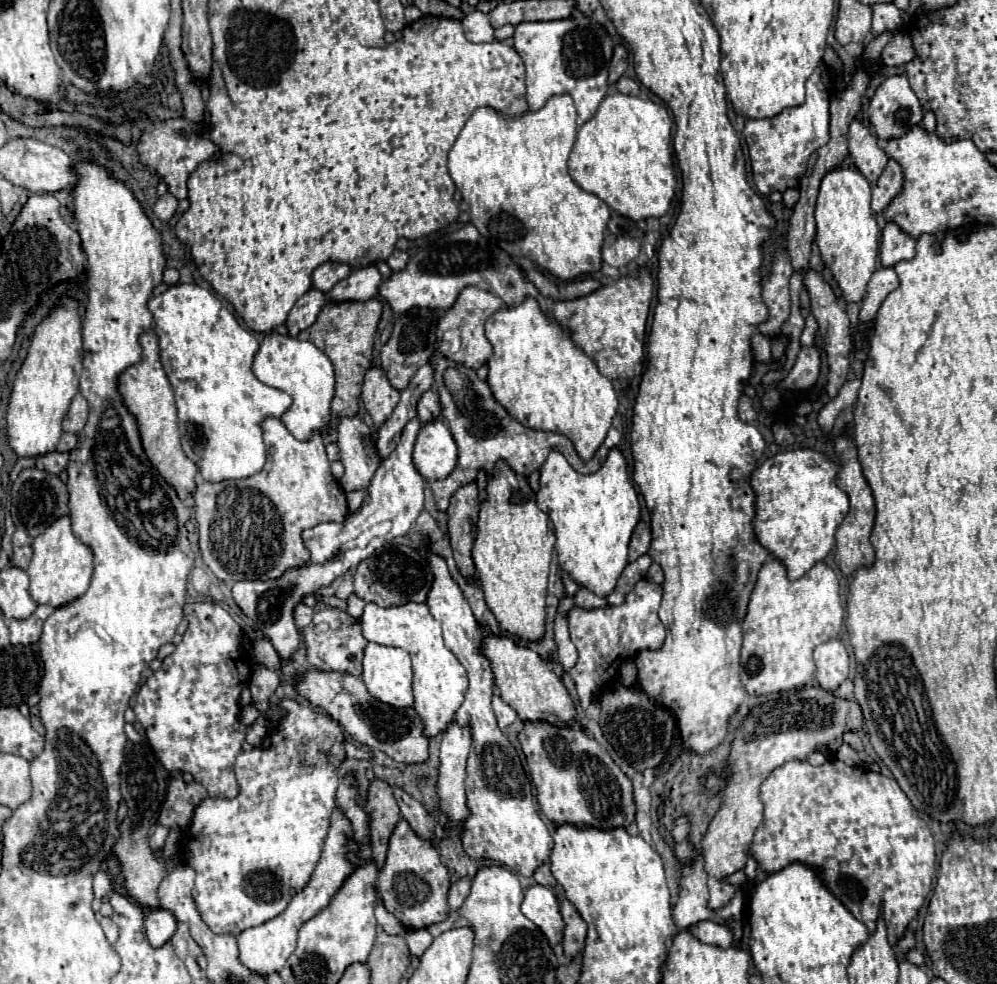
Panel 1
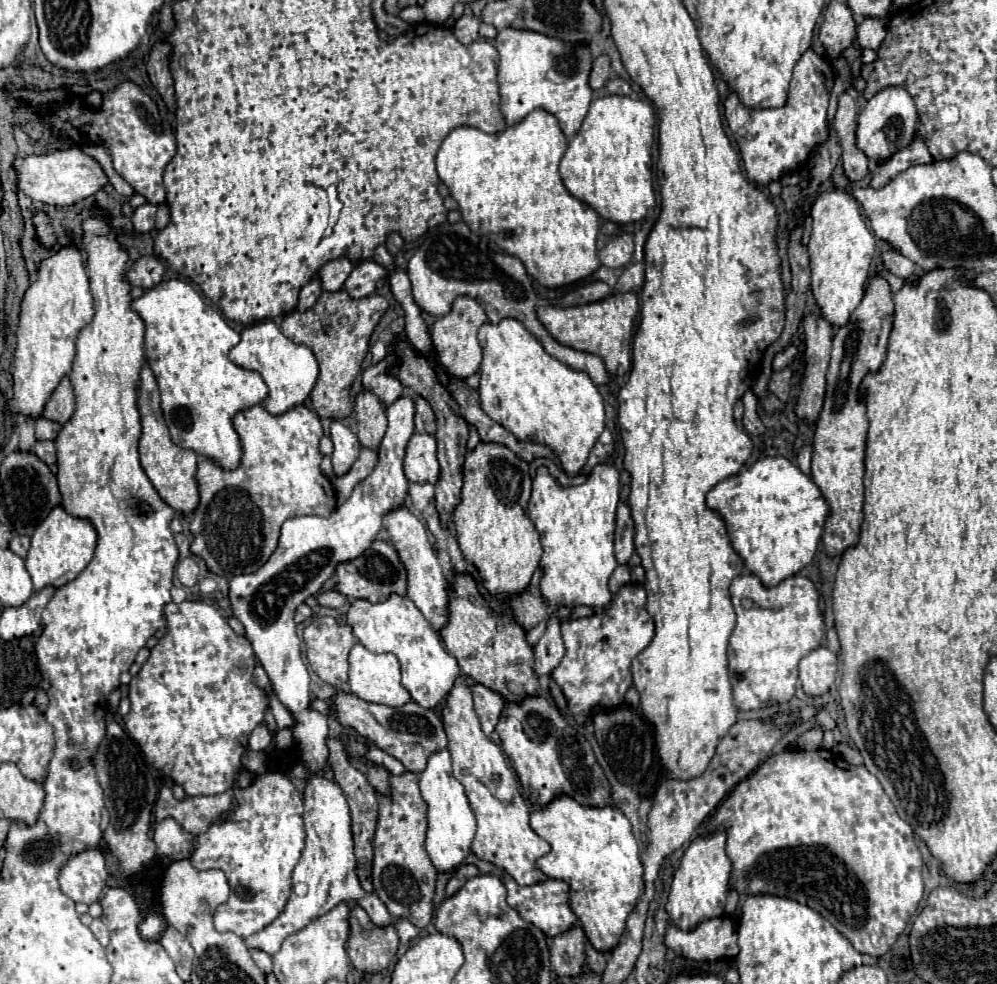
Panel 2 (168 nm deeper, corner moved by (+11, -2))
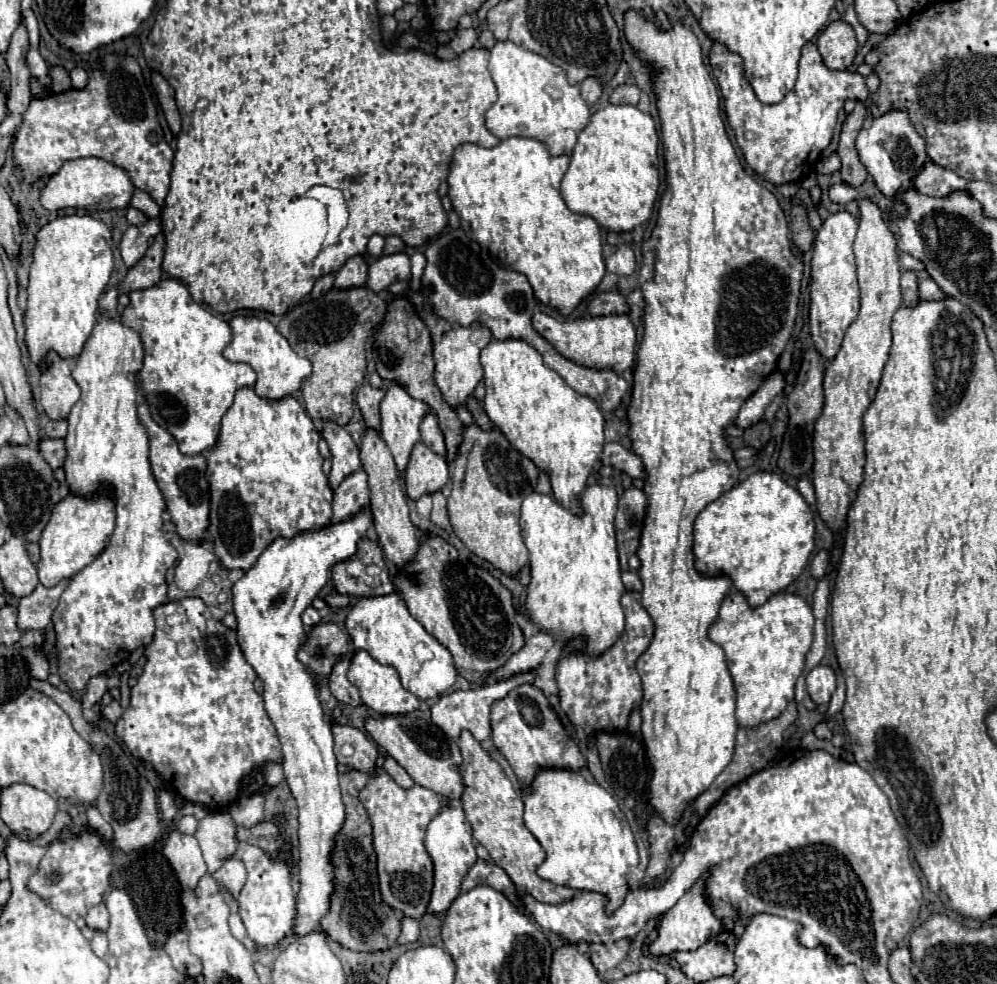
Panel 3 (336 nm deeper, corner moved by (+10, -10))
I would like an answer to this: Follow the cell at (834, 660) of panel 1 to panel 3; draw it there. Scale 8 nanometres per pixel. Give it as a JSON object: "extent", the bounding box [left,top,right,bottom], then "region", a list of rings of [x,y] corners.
{"extent":[807,665,835,705],"region":[[[817,665],[813,667],[807,677],[807,691],[811,695],[811,699],[817,703],[817,705],[823,705],[823,703],[829,703],[833,691],[835,691],[835,673],[829,665]]]}

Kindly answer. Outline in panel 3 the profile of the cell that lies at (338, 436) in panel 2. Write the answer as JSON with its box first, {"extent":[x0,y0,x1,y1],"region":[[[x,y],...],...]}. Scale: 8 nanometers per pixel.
{"extent":[321,421,361,489],"region":[[[333,421],[325,423],[321,435],[329,443],[329,449],[333,453],[333,469],[329,473],[329,483],[331,483],[333,489],[337,489],[337,485],[347,475],[355,473],[361,467],[359,447],[353,443],[351,435]]]}

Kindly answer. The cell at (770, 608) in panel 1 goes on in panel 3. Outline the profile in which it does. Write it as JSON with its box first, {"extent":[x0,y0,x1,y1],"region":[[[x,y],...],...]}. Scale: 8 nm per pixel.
{"extent":[709,591,815,727],"region":[[[733,591],[725,597],[725,601],[721,603],[719,619],[709,631],[709,639],[715,641],[725,651],[727,667],[737,691],[735,717],[741,727],[755,727],[763,721],[775,719],[787,709],[789,701],[793,701],[795,681],[803,673],[805,657],[813,645],[813,625],[815,625],[815,617],[811,605],[797,593],[775,593],[765,605],[755,609],[749,607],[747,597],[741,591]]]}

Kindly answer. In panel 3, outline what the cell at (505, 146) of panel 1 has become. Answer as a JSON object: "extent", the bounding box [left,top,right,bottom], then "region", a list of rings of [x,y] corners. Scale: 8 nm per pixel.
{"extent":[447,137,605,315],"region":[[[509,137],[491,149],[473,143],[459,145],[451,155],[447,175],[449,197],[455,213],[461,219],[463,231],[471,239],[487,247],[499,259],[501,265],[509,269],[513,267],[517,273],[523,273],[529,279],[535,297],[545,305],[557,307],[563,315],[569,315],[579,305],[579,301],[599,285],[599,281],[605,275],[605,263],[601,255],[601,233],[597,221],[589,215],[569,211],[559,193],[559,183],[567,167],[569,157],[553,157],[543,141]]]}

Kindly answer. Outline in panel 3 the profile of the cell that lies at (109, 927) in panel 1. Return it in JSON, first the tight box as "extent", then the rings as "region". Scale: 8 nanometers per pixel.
{"extent":[91,931,107,957],"region":[[[95,931],[95,937],[91,939],[91,947],[93,947],[93,953],[97,957],[103,957],[107,953],[107,933],[105,931]]]}

